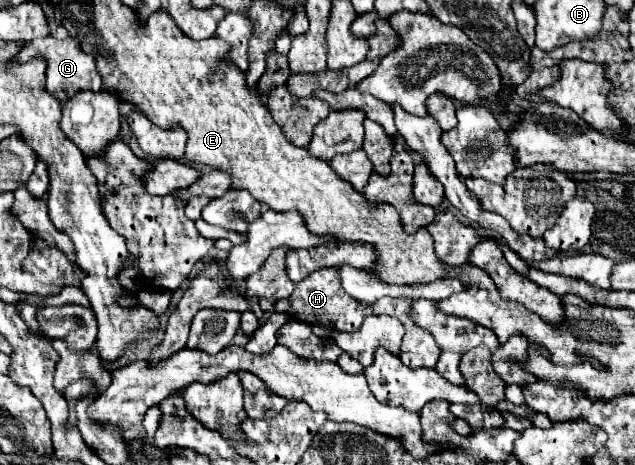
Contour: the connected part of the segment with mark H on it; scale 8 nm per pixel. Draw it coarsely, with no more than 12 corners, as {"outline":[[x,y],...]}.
{"outline":[[337,267],[297,283],[275,311],[309,325],[353,333],[367,315],[393,315],[415,325],[411,299],[371,305],[343,291]]}

